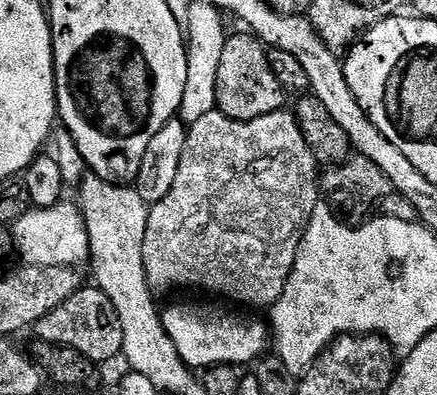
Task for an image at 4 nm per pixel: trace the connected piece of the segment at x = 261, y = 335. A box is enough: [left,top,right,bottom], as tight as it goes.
[162,303,269,369]

